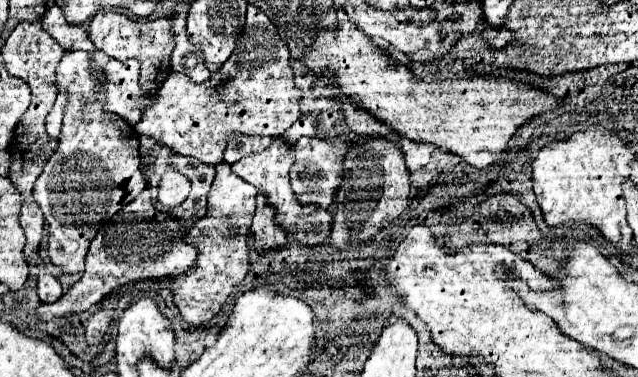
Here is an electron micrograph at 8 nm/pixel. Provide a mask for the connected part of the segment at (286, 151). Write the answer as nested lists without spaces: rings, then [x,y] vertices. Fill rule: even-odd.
[[[276,139],[266,151],[258,153],[258,155],[248,155],[248,157],[242,157],[238,163],[231,165],[232,171],[239,177],[247,181],[252,185],[256,185],[266,197],[268,197],[268,203],[272,203],[276,207],[276,219],[278,223],[288,231],[304,231],[306,237],[308,237],[308,245],[318,245],[318,243],[324,243],[328,239],[328,233],[332,229],[332,215],[326,211],[326,209],[318,209],[318,207],[304,207],[296,201],[296,195],[292,193],[290,189],[290,181],[288,181],[288,171],[290,171],[290,165],[294,163],[294,151],[292,151],[292,145],[290,143],[284,143],[280,139]]]

